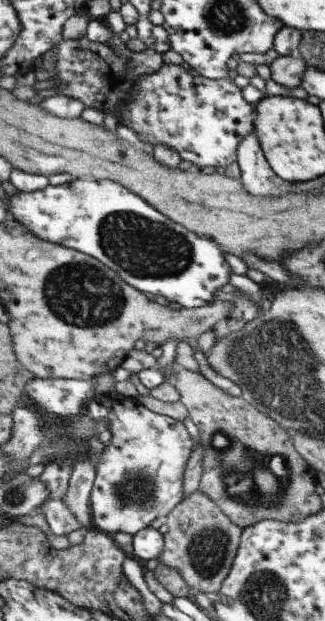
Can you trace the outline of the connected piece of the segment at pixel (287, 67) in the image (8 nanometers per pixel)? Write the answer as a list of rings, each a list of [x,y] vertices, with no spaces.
[[[298,53],[278,56],[269,65],[271,79],[290,90],[302,85],[307,68],[307,62]]]

